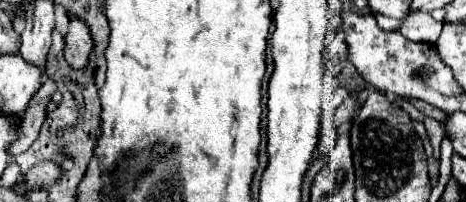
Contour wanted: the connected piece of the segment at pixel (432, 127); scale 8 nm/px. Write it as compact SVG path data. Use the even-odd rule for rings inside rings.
M426 118L426 120L424 120L424 126L426 126L426 134L428 134L428 138L430 138L432 150L434 150L434 160L438 162L438 160L440 160L440 142L442 142L442 138L446 136L446 128L444 128L442 122L432 120L432 118Z

